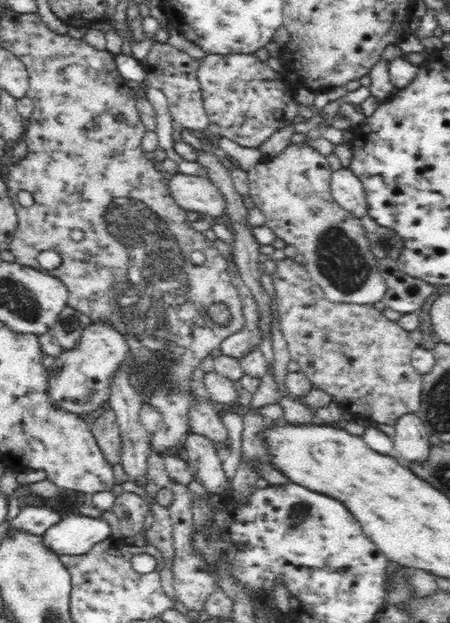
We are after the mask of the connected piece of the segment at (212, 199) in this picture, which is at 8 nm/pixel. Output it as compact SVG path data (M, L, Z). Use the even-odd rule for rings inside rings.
M179 172L168 176L167 182L173 199L183 209L219 219L226 215L225 198L208 176Z

